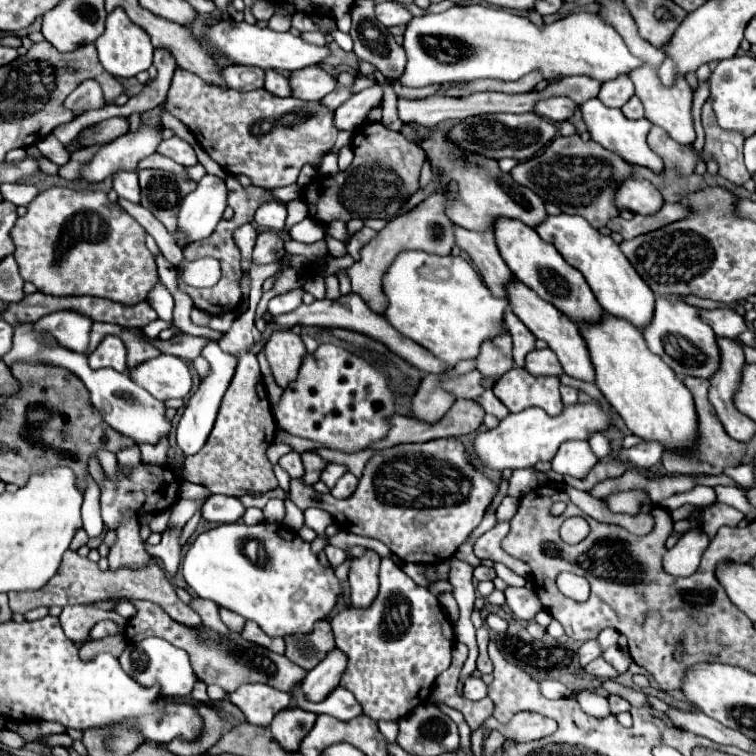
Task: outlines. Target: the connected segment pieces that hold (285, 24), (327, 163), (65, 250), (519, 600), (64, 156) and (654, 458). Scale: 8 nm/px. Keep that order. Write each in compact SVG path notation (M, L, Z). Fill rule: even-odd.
M273 15L267 23L269 29L275 29L275 31L289 31L291 29L291 19L289 17L279 17L279 15Z
M329 153L321 159L321 165L319 165L319 175L323 177L329 177L329 175L335 175L339 171L337 167L337 153Z
M51 187L39 193L27 205L27 215L19 217L13 231L15 261L25 281L31 281L41 293L49 295L93 295L127 305L147 297L157 281L157 265L145 247L145 229L117 203L111 203L105 191Z
M507 587L505 589L507 607L517 619L531 621L537 611L541 611L541 601L537 599L533 589L527 587Z
M53 133L47 135L47 139L41 139L41 143L37 143L37 149L57 165L65 165L69 161L69 153L61 147L59 139Z
M641 441L635 447L619 449L619 457L627 459L629 463L633 463L639 469L649 469L651 465L659 463L661 455L663 455L663 447L659 443L645 443L645 441Z

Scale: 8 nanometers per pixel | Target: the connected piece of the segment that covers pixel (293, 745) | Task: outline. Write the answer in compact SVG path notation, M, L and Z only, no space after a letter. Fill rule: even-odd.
M287 707L279 711L271 721L273 737L285 747L287 751L297 751L301 739L309 733L313 727L317 715L299 707Z

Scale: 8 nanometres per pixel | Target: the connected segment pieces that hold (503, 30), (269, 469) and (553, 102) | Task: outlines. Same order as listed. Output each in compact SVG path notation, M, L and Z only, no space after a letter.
M467 5L467 7L451 7L443 13L425 13L421 17L413 17L405 27L405 41L403 49L407 53L407 65L399 79L387 79L385 83L379 83L375 87L367 87L359 93L355 93L349 101L345 101L335 111L335 125L341 131L353 131L361 123L365 123L367 113L383 99L385 85L393 85L393 81L407 85L407 87L427 87L427 85L445 85L445 83L457 83L457 81L475 81L475 79L503 79L503 81L515 81L523 75L527 75L533 69L541 69L543 77L551 81L555 75L589 75L593 79L599 79L601 83L615 79L621 73L629 73L633 67L639 67L641 61L629 53L625 47L625 41L621 35L605 23L597 13L571 13L551 25L537 27L527 17L513 15L511 11L503 9L491 9L483 5Z
M253 309L251 313L237 315L233 327L219 341L219 347L223 351L235 351L237 357L235 375L223 395L217 421L213 425L207 443L197 455L187 457L183 465L185 479L191 483L205 485L211 493L241 497L243 491L267 493L277 487L273 465L265 457L265 449L275 439L275 421L271 413L271 403L267 399L267 389L263 387L263 377L259 371L257 357L251 353L253 317L255 317Z
M547 97L537 101L533 111L551 121L567 121L573 115L575 107L577 105L569 97Z

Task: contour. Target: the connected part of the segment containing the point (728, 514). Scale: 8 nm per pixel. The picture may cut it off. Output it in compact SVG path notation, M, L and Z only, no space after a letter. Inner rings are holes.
M723 503L711 505L711 507L707 507L703 511L703 525L701 525L701 529L711 537L711 535L717 533L719 527L723 527L723 525L735 527L743 517L745 515L741 511L737 511L735 507L731 507L731 505L723 505Z

